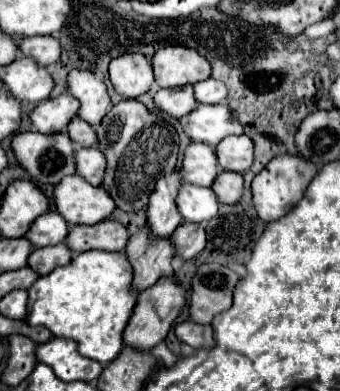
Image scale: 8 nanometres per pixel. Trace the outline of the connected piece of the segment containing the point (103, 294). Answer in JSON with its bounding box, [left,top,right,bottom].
[27,250,137,364]

